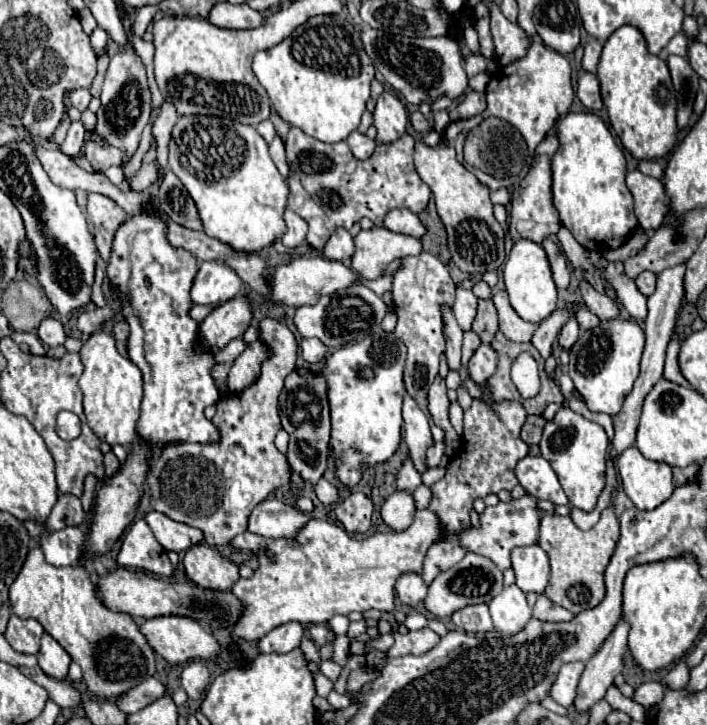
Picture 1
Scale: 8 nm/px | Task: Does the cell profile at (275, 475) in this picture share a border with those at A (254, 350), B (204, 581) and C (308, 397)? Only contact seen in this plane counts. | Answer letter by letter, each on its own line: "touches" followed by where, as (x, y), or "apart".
A: touches (259, 368)
B: touches (210, 545)
C: touches (278, 398)

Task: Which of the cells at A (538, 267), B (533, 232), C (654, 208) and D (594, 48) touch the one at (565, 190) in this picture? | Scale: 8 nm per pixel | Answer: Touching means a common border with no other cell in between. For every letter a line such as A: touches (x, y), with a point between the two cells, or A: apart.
A: apart
B: touches (551, 180)
C: touches (632, 199)
D: apart

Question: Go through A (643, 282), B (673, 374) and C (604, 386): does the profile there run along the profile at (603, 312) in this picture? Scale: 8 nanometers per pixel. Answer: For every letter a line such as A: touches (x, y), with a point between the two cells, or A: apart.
A: apart
B: apart
C: touches (609, 319)

